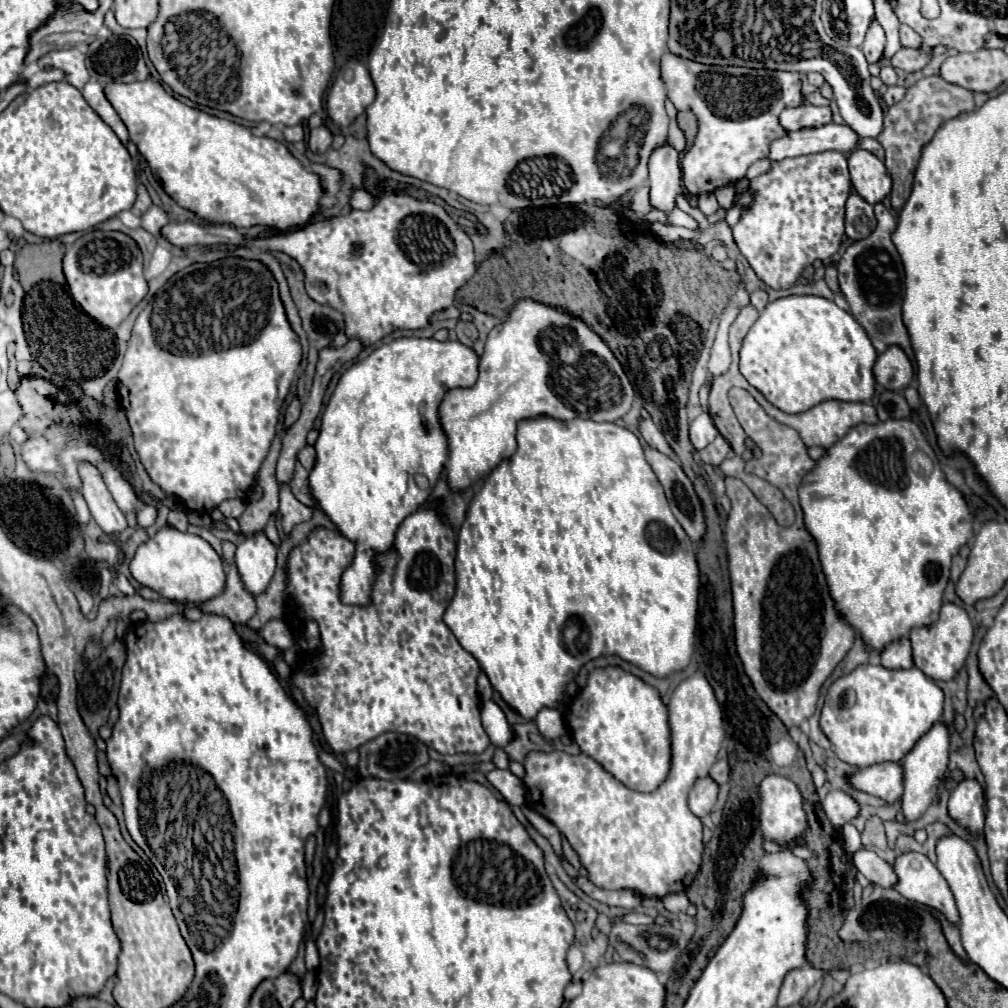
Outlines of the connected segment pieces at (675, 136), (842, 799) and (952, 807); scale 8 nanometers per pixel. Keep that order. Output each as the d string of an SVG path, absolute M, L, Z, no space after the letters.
M670 122L670 134L668 134L668 140L670 140L670 144L672 144L678 152L682 152L682 150L686 148L686 138L684 138L684 132L676 126L676 122Z
M830 790L824 800L824 812L826 816L832 816L832 826L838 830L844 822L852 820L858 814L858 804L844 792Z
M964 778L962 782L958 782L948 800L948 814L972 836L982 836L986 820L982 784L974 778Z

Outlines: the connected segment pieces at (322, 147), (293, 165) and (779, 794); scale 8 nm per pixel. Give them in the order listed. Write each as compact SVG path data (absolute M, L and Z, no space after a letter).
M324 124L318 128L312 128L310 138L308 138L308 146L312 152L326 152L332 146L332 132Z
M154 78L136 84L108 84L104 94L126 124L130 140L146 158L164 192L182 208L198 214L198 218L212 224L234 224L236 228L268 226L286 232L302 228L318 212L320 198L324 196L322 180L318 174L308 172L284 144L266 136L258 138L250 128L182 104Z
M766 776L760 782L760 826L766 840L780 846L792 846L806 830L806 814L802 810L802 796L796 784L782 776Z

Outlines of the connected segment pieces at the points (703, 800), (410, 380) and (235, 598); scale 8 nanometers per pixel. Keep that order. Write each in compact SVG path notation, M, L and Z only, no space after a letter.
M710 778L696 780L688 798L688 806L692 814L698 818L704 818L706 814L710 814L716 804L716 796L718 796L718 786Z
M398 338L390 344L382 344L340 376L322 414L320 434L314 444L316 464L308 474L308 488L314 504L336 524L340 536L350 540L356 548L352 564L340 576L340 600L344 604L366 606L372 602L372 588L380 574L380 566L374 558L392 548L400 522L416 512L430 496L430 490L418 488L414 474L424 474L430 486L434 486L444 470L448 438L440 424L438 406L448 390L472 388L476 378L478 358L472 348L452 340L438 342L434 338Z
M234 564L228 566L228 572L230 572L230 584L226 586L226 590L220 596L202 604L202 610L228 616L234 624L246 624L256 612L254 598L244 590Z

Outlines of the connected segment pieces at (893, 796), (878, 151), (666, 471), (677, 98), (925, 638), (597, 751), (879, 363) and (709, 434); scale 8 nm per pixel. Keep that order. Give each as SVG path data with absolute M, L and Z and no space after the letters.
M884 762L846 774L848 786L894 804L902 796L902 766Z
M862 138L858 146L860 146L860 148L864 148L864 150L868 150L868 152L872 152L876 158L884 160L884 148L880 146L880 142L878 142L878 140L874 140L874 138Z
M644 446L644 456L646 456L648 464L652 466L652 470L656 472L656 476L666 492L666 498L672 506L674 516L678 518L678 522L682 524L686 534L694 542L698 542L702 538L706 526L704 526L702 506L692 488L692 482L688 480L688 476L684 474L684 470L680 468L678 462L674 462L670 456L664 456L656 448Z
M672 52L662 56L662 80L668 88L668 98L672 104L680 108L690 108L698 116L698 134L692 148L684 154L682 166L682 184L690 194L708 194L730 182L736 182L746 174L750 164L762 160L770 152L772 140L784 136L784 128L780 128L780 112L784 108L804 106L802 96L802 80L798 72L780 72L780 70L754 70L740 66L708 66L700 64Z
M952 602L942 604L940 618L928 628L914 628L910 632L910 642L914 650L914 666L920 668L932 680L952 680L966 662L974 638L974 626L968 612Z
M618 666L594 670L588 684L566 706L564 720L580 750L636 792L656 790L670 770L668 710L658 692Z
M890 346L874 364L874 378L882 388L892 392L904 390L912 380L912 364L898 346Z
M708 412L700 414L694 422L690 422L690 442L694 444L696 450L706 448L716 436L718 436L718 430Z

